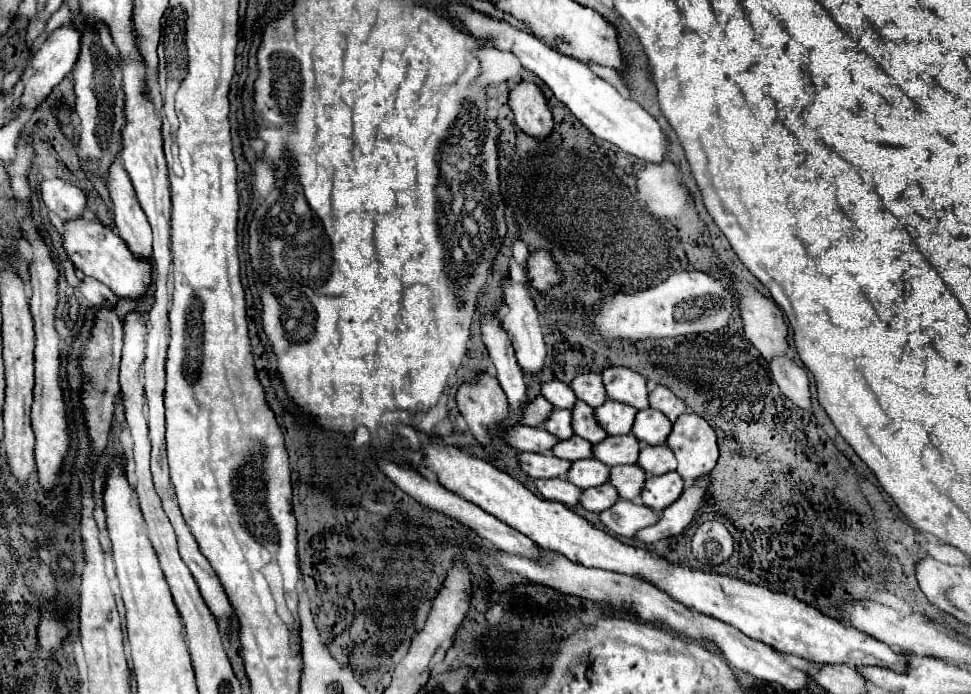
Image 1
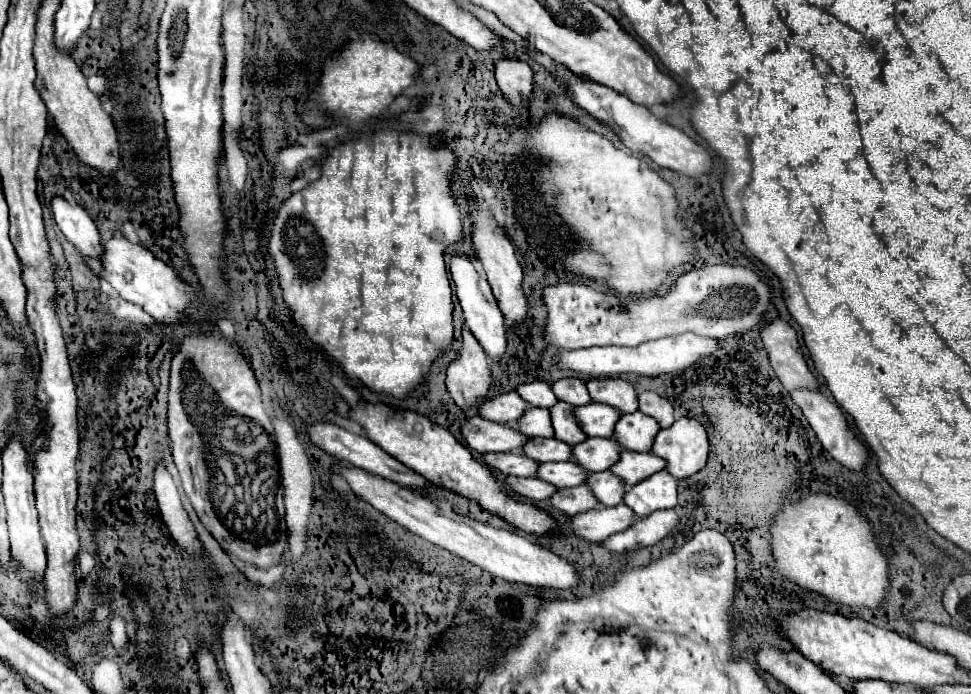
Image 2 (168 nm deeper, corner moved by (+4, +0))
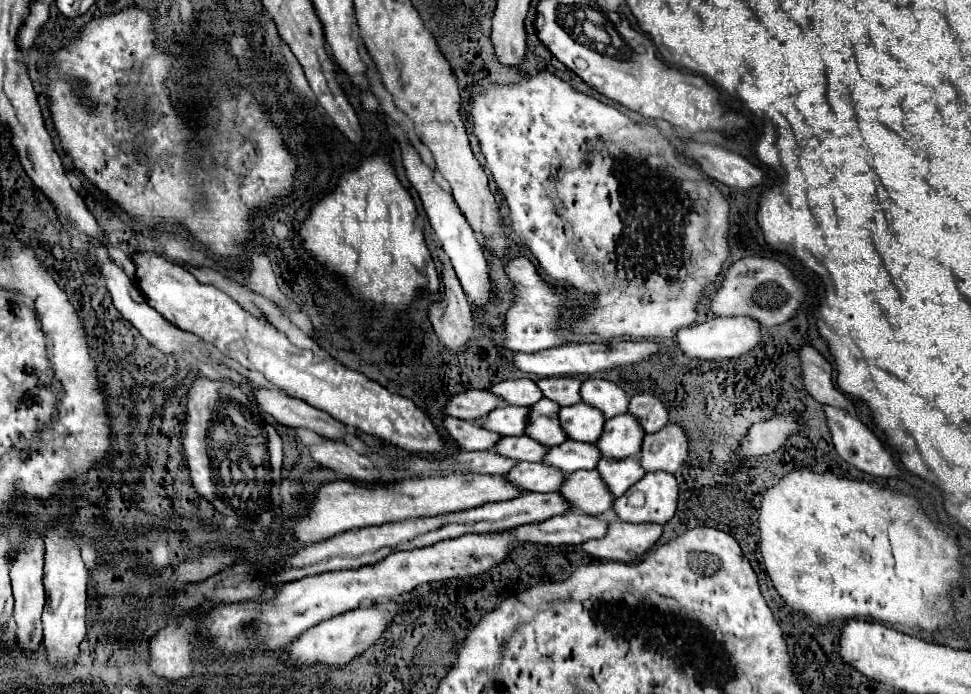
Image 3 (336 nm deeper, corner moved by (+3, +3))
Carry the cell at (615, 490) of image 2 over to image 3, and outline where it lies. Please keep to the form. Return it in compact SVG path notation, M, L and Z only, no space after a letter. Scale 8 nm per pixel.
M579 470L565 474L565 480L559 488L563 500L573 508L589 516L601 516L613 508L613 496L605 492L605 484L595 470Z

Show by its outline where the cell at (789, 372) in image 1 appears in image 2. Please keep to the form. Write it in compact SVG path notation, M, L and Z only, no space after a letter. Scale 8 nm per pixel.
M794 389L794 391L790 391L790 399L802 409L802 413L806 415L810 427L814 429L814 433L816 433L818 439L822 441L824 449L826 449L836 461L840 461L842 465L860 471L862 465L864 465L866 459L868 459L868 453L866 453L864 445L862 445L860 441L856 441L852 433L848 433L848 425L846 425L846 419L844 419L844 415L842 415L842 411L840 411L834 403L830 403L822 393L814 391L814 389Z

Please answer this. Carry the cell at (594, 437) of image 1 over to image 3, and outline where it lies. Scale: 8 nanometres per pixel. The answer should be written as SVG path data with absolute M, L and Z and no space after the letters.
M541 398L529 408L529 420L525 428L525 436L533 438L543 446L557 446L565 440L565 432L557 424L557 404Z

